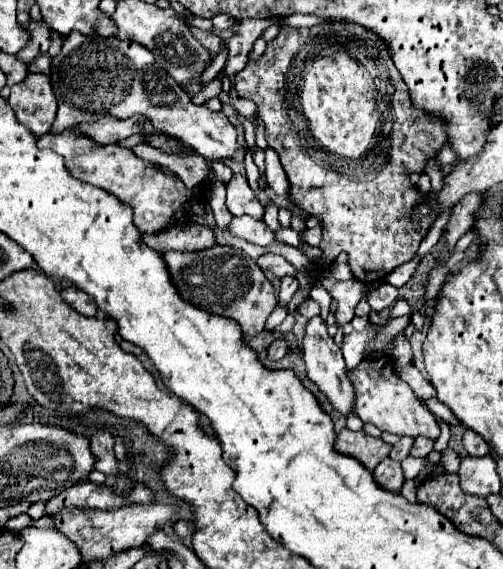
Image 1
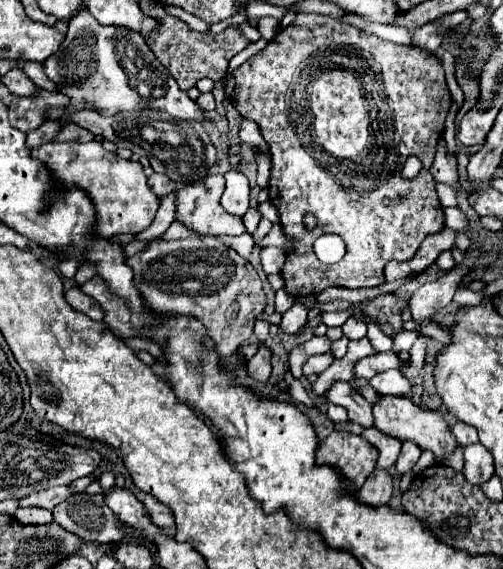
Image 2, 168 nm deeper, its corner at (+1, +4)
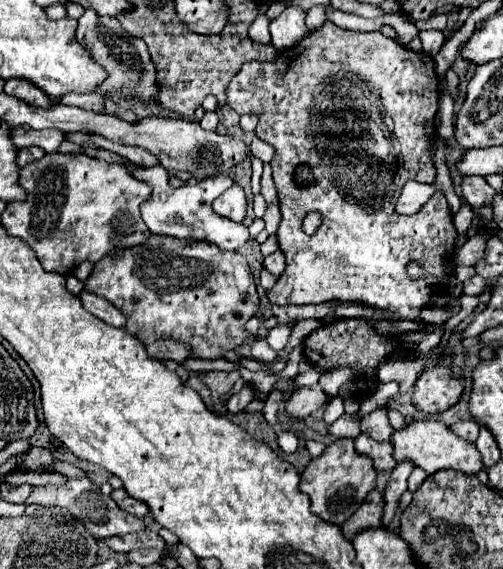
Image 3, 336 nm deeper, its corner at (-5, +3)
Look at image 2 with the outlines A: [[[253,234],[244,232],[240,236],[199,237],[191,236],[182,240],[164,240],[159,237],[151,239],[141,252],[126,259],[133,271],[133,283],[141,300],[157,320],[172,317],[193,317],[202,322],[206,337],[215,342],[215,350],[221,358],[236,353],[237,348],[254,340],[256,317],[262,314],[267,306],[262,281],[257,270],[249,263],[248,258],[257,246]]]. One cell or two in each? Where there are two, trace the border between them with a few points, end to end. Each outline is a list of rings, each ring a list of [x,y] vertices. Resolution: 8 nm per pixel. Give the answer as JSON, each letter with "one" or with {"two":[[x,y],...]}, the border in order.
{"A":{"two":[[216,237],[232,247],[247,260]]}}

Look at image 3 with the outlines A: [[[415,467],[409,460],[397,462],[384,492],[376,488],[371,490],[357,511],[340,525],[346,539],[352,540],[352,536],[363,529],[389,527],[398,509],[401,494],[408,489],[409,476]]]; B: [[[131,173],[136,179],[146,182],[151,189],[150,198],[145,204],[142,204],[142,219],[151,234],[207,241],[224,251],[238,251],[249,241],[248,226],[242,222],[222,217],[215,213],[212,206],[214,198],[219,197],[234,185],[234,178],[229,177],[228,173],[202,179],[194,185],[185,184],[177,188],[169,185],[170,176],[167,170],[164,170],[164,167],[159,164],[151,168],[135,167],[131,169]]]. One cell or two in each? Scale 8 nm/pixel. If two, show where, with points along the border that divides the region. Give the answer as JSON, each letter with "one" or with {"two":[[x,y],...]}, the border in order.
{"A":{"two":[[384,492],[382,494],[384,500],[382,525]]},"B":"one"}

